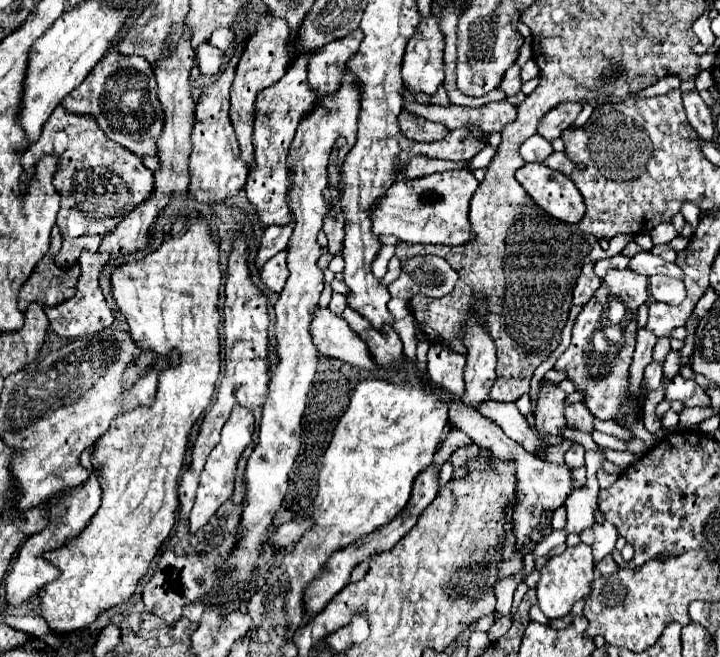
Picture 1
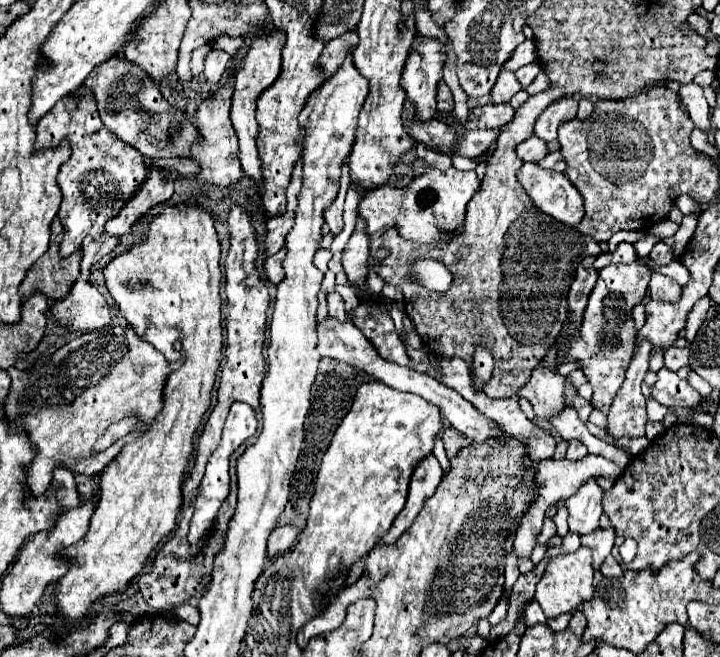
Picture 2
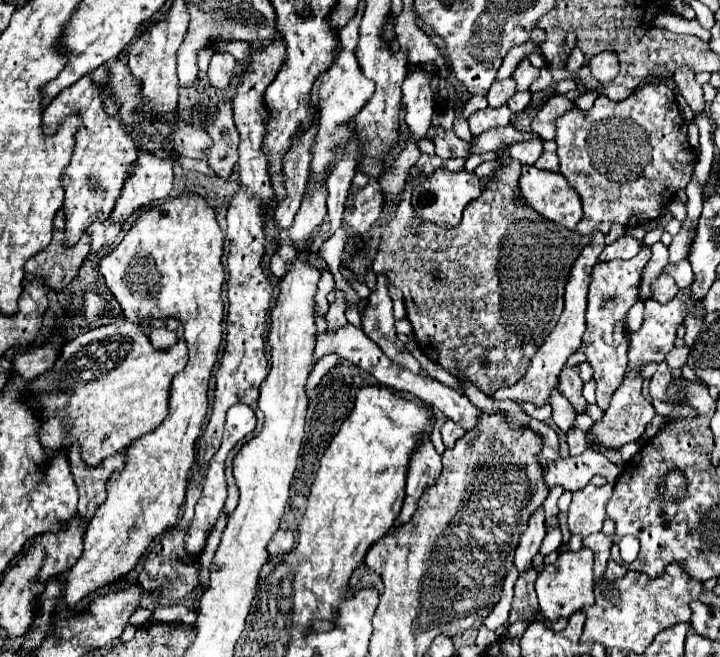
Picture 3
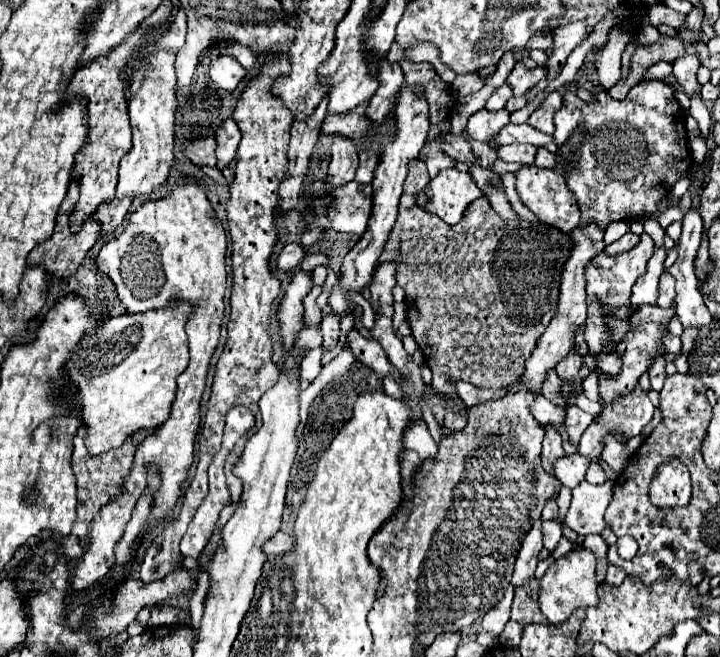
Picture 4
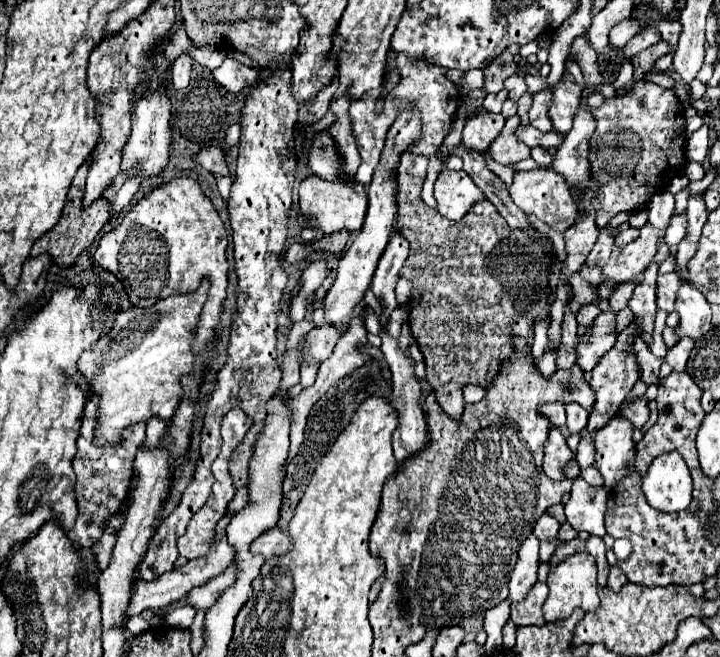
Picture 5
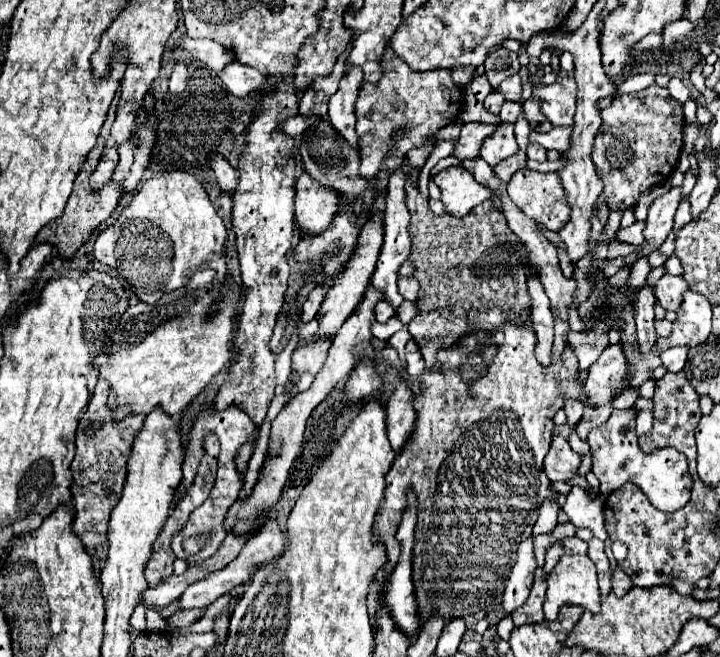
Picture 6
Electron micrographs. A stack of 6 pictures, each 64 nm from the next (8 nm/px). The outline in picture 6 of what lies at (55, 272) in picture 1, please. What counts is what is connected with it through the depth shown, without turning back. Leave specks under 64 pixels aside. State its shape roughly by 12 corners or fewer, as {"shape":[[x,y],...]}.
{"shape":[[118,88],[96,146],[90,150],[62,216],[36,242],[74,252],[114,212],[122,184],[88,182],[116,116]]}

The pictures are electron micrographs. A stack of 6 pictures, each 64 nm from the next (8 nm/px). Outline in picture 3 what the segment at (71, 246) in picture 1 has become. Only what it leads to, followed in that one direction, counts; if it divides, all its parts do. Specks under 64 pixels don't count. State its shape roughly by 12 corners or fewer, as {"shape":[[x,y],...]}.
{"shape":[[90,74],[44,110],[80,114],[64,172],[66,244],[108,218],[136,144]]}

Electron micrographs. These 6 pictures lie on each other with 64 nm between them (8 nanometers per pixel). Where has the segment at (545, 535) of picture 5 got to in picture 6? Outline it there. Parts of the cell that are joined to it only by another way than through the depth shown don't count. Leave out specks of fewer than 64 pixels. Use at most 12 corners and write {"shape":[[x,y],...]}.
{"shape":[[546,500],[534,524],[534,536],[546,534],[556,526],[560,504]]}

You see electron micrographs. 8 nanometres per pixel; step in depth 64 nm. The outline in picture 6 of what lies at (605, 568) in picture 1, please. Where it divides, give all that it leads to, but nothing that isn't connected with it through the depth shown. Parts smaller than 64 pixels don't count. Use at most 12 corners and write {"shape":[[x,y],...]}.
{"shape":[[622,568],[612,572],[612,592],[622,598],[632,588]]}

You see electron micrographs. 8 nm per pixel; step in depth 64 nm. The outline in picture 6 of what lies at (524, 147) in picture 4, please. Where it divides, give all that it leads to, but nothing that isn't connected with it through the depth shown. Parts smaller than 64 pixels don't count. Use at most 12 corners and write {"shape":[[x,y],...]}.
{"shape":[[502,122],[484,140],[490,166],[518,152],[514,124]]}

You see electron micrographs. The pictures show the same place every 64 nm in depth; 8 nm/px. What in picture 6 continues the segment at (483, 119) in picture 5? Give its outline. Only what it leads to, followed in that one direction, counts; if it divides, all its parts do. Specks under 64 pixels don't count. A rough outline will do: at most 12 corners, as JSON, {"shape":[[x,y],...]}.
{"shape":[[464,124],[452,156],[476,158],[478,146],[492,134],[492,124]]}

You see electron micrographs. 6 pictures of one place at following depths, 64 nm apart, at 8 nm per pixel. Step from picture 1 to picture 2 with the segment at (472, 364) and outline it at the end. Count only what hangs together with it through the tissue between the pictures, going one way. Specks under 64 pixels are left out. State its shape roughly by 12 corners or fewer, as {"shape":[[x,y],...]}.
{"shape":[[476,350],[472,380],[478,388],[492,374],[492,354]]}

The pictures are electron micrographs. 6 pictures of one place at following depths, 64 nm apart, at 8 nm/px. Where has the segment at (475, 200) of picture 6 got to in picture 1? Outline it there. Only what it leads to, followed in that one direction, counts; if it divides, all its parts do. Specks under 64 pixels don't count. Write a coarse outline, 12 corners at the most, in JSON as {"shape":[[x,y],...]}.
{"shape":[[450,170],[394,182],[372,232],[468,242],[478,180]]}

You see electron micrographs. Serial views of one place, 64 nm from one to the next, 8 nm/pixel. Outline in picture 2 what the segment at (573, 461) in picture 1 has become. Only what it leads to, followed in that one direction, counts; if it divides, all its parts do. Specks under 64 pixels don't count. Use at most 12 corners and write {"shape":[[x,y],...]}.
{"shape":[[580,440],[568,442],[568,460],[578,460],[586,454],[586,446]]}

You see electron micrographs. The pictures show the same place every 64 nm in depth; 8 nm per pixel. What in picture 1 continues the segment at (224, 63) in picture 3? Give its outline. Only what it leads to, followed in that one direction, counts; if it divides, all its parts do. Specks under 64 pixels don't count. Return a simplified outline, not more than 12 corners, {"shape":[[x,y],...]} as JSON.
{"shape":[[208,42],[198,46],[200,72],[218,78],[224,52]]}

